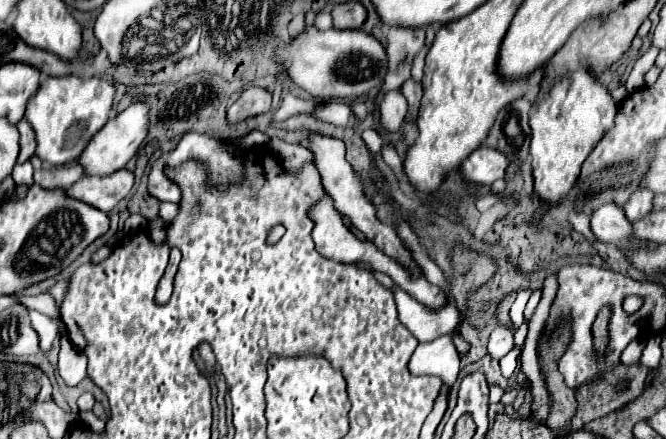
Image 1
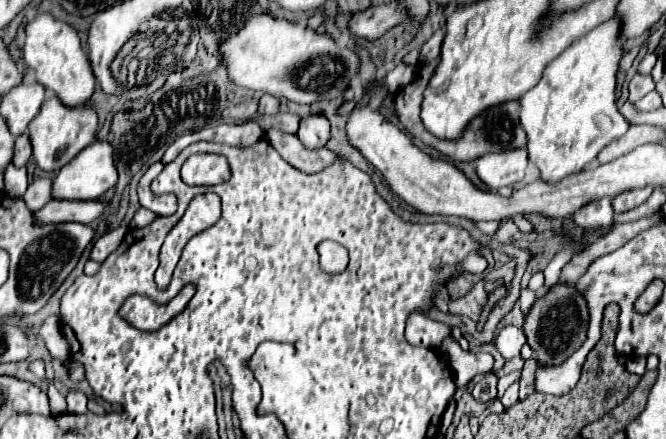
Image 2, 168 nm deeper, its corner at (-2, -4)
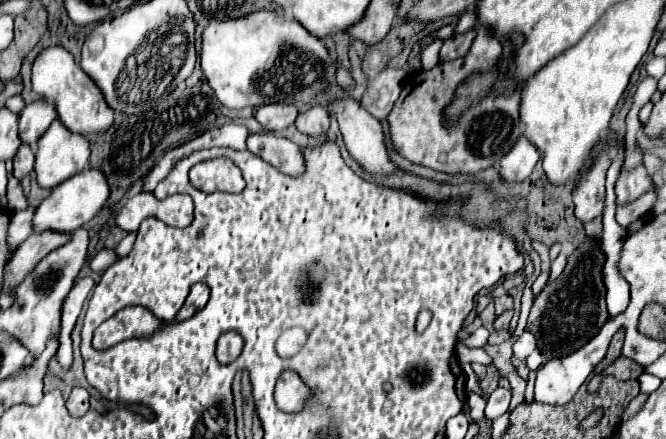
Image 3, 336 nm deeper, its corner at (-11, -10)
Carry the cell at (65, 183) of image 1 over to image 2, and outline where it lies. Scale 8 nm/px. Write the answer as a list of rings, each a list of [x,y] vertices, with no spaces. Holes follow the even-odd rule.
[[[52,177],[36,179],[34,183],[30,183],[30,187],[28,187],[26,195],[24,195],[24,201],[34,211],[42,209],[42,205],[52,201]]]

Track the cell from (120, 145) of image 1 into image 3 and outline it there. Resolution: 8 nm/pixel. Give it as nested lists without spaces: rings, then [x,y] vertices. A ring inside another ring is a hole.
[[[87,169],[79,175],[73,175],[67,179],[63,185],[51,189],[49,197],[41,201],[41,205],[35,209],[33,215],[33,233],[43,233],[43,231],[55,231],[55,233],[71,233],[79,229],[83,223],[93,219],[103,203],[109,197],[109,185],[107,179],[101,171]]]

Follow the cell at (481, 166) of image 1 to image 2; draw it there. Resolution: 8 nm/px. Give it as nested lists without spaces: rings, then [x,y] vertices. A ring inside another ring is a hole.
[[[526,149],[486,153],[476,159],[476,173],[492,191],[496,191],[504,185],[520,183],[524,179],[526,165],[528,165]]]

